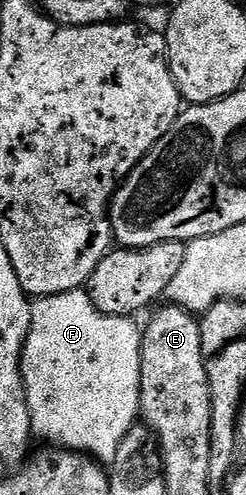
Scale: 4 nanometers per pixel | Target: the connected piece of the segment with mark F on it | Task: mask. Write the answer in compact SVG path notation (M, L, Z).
M87 291L63 292L32 300L30 334L20 356L20 373L32 419L32 431L49 445L79 452L97 462L112 462L132 423L140 416L141 325L127 316L102 314Z

